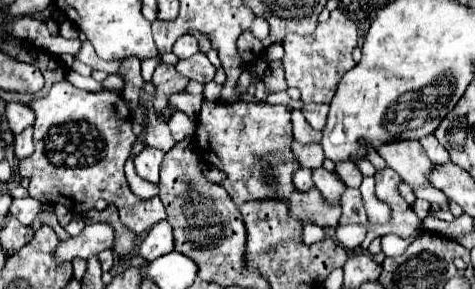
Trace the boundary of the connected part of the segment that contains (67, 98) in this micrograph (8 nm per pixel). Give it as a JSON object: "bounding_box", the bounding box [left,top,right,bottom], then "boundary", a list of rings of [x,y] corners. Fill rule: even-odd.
{"bounding_box":[20,79,166,235],"boundary":[[[62,79],[62,81],[58,81],[58,85],[52,85],[52,89],[46,97],[32,101],[28,105],[36,113],[34,153],[30,157],[20,159],[20,175],[30,177],[30,187],[28,187],[30,197],[34,197],[38,201],[48,201],[50,205],[62,203],[74,215],[84,215],[94,209],[94,203],[98,199],[106,199],[108,203],[112,203],[118,209],[120,221],[138,235],[148,231],[158,221],[166,219],[166,209],[158,197],[140,201],[128,187],[128,181],[124,175],[124,163],[130,155],[136,135],[132,131],[130,107],[128,107],[126,99],[122,97],[122,91],[116,91],[116,89],[82,91],[82,89],[76,89],[72,83],[68,83],[66,79]]]}

